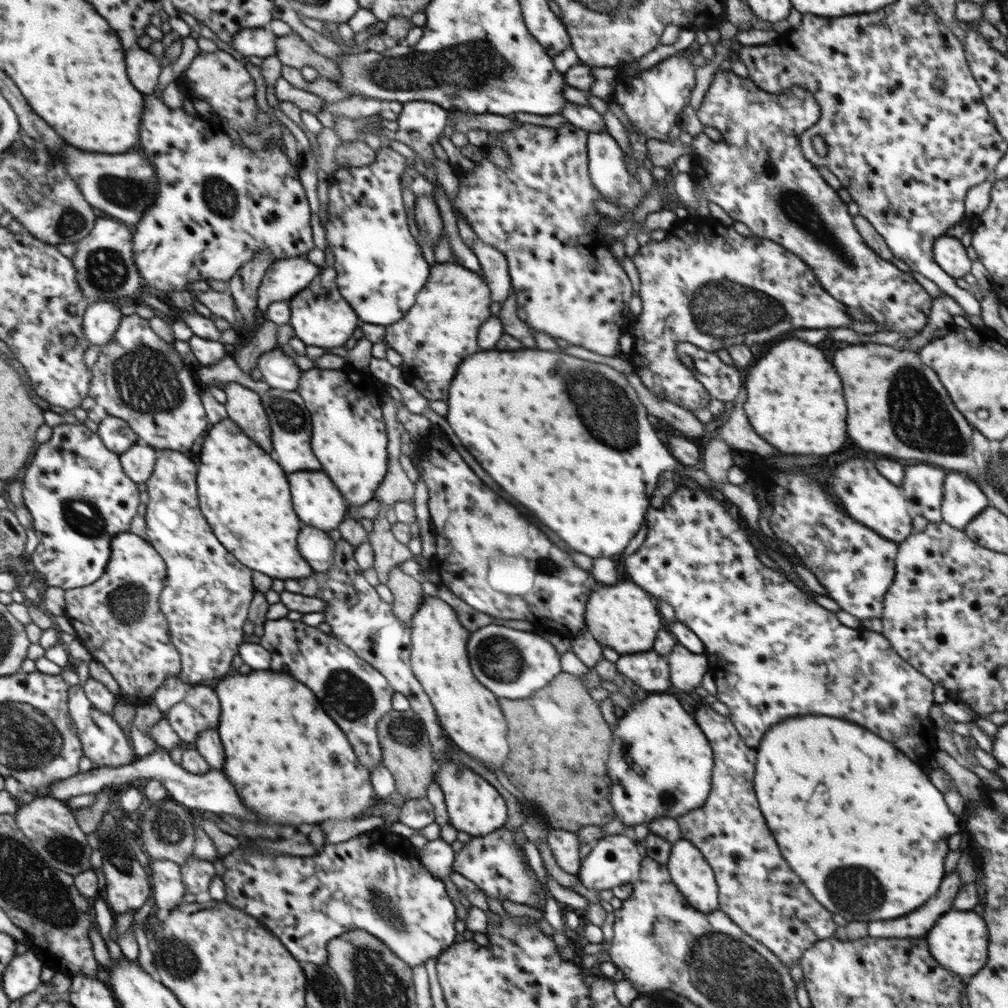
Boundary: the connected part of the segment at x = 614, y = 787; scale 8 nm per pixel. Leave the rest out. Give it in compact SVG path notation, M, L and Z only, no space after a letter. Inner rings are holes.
M654 693L642 702L634 702L625 715L619 718L612 732L613 741L606 762L610 779L609 801L615 817L626 829L633 828L636 824L648 825L663 817L677 820L706 802L711 791L713 751L706 735L702 734L694 718L682 708L674 695Z

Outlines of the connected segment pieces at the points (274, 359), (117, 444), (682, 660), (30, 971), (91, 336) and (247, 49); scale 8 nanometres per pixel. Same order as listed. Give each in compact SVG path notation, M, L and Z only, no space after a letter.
M273 349L264 353L257 360L257 367L263 374L263 381L272 388L292 392L298 388L302 369L296 365L292 357L280 349Z
M108 415L98 424L98 436L108 450L121 455L139 443L136 433L121 418Z
M677 642L666 657L669 662L671 686L693 694L695 688L702 685L702 677L709 670L705 653L694 654Z
M29 950L13 959L14 966L10 966L10 974L6 974L5 993L9 998L18 1000L39 988L43 963L35 952Z
M98 301L89 304L82 326L90 346L104 346L112 341L122 317L116 302Z
M268 28L244 29L236 34L229 45L232 50L243 56L260 56L266 58L275 54L275 34Z

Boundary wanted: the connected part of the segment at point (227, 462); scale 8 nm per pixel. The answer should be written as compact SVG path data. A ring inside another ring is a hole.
M227 418L212 424L210 432L207 434L202 445L202 452L198 453L197 459L200 472L198 473L198 490L202 490L202 506L205 518L209 519L209 525L213 533L230 550L234 550L234 556L242 558L240 560L252 570L258 570L270 578L278 580L306 578L313 573L311 564L308 564L302 554L298 552L298 530L300 530L300 520L296 512L292 510L290 502L290 490L288 490L288 480L284 470L276 460L272 460L262 448L258 448L253 440L241 427Z

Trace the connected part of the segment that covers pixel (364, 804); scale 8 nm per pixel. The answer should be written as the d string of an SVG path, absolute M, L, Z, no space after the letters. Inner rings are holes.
M254 670L250 674L230 675L213 685L222 704L217 731L226 748L224 772L264 822L276 824L320 824L322 820L356 820L370 815L370 809L381 803L376 797L369 770L358 761L354 747L346 740L336 722L322 710L314 692L288 674L272 670Z

